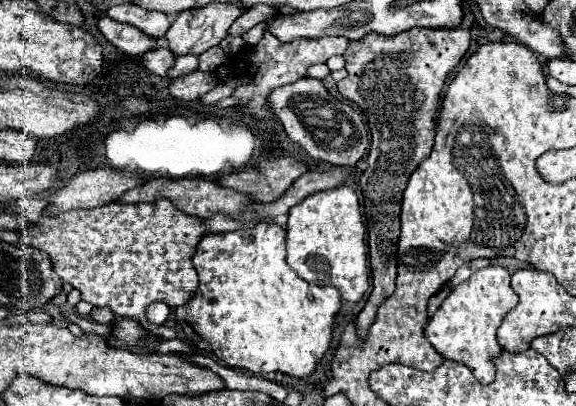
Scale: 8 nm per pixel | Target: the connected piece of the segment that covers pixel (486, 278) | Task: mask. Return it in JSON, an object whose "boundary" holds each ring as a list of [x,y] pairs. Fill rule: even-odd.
{"boundary":[[[491,264],[471,274],[469,280],[453,288],[447,300],[431,316],[431,324],[425,326],[425,338],[447,360],[455,360],[471,368],[481,384],[489,384],[495,378],[493,358],[501,354],[495,332],[505,315],[518,304],[519,298],[511,288],[511,274],[503,266]]]}

